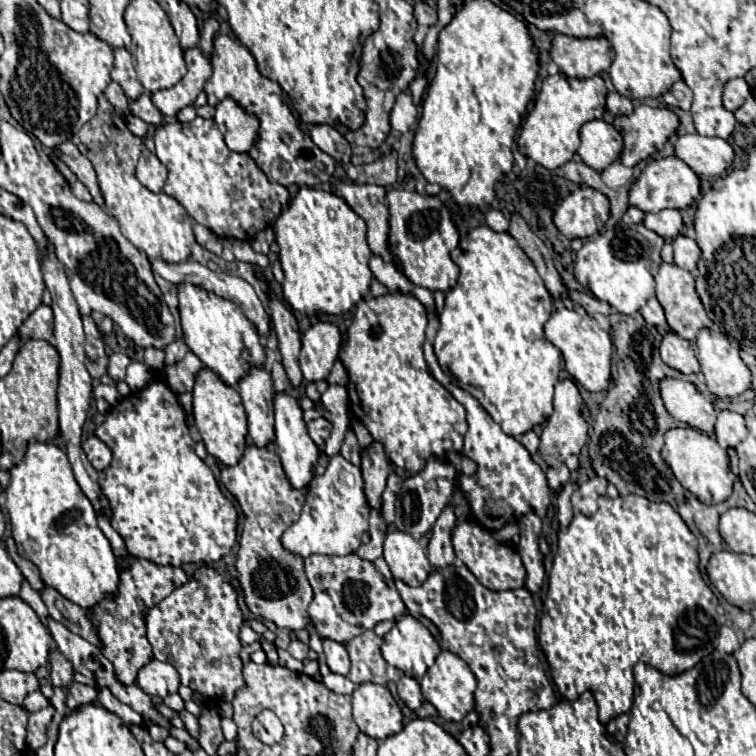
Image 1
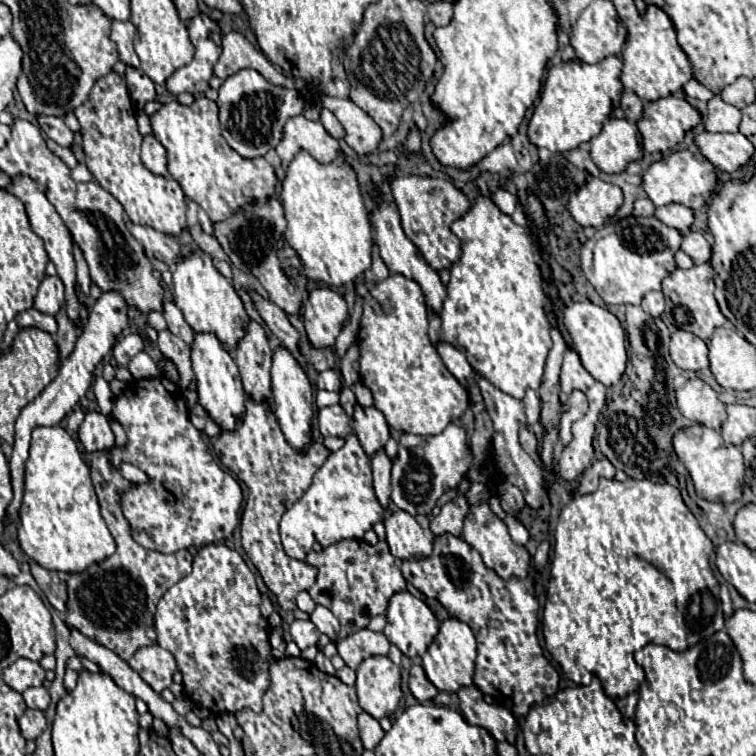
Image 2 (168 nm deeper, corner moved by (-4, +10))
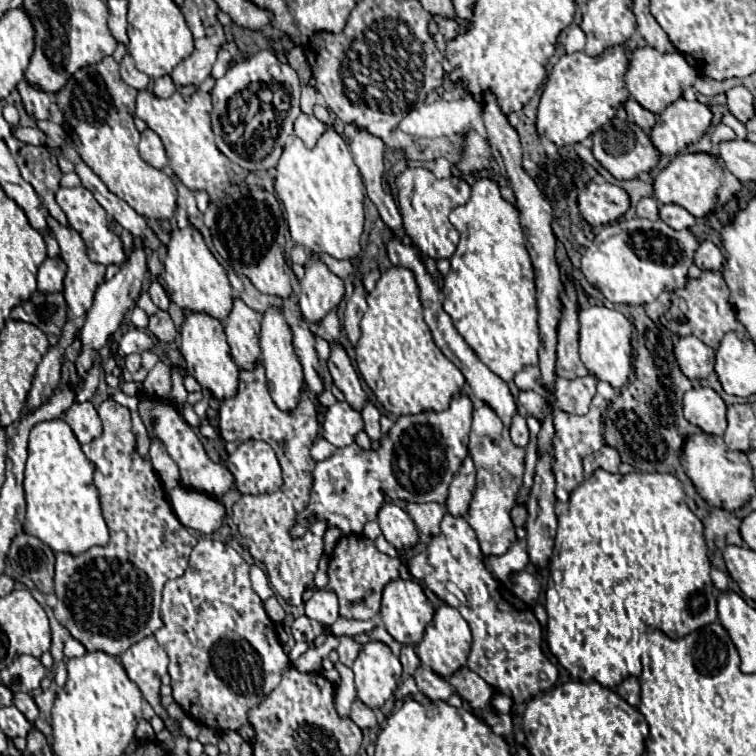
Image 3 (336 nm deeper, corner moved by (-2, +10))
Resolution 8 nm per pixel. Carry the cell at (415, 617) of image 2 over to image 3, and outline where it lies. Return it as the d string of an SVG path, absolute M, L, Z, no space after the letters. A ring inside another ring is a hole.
M395 579L389 581L383 589L383 601L381 601L381 619L387 627L387 631L397 639L401 645L415 645L423 637L423 629L433 619L433 605L423 593L423 587L413 579Z

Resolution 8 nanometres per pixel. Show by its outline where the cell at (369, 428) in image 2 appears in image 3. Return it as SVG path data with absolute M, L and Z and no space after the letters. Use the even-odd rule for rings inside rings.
M331 341L331 355L327 359L327 367L331 371L333 383L343 391L345 399L349 405L355 405L355 409L363 409L363 401L367 401L367 395L361 387L359 375L347 355L347 351L343 349L343 345L339 341Z

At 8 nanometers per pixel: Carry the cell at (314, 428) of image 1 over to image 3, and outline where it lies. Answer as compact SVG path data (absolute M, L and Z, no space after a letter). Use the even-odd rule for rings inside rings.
M335 403L323 417L323 437L335 447L347 447L355 441L355 435L363 431L363 419L349 403Z

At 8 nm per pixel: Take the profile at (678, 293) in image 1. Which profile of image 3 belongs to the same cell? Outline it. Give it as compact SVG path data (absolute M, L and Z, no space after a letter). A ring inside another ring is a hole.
M703 271L703 275L699 279L689 279L685 289L675 291L669 315L671 315L671 319L667 323L669 331L677 333L679 337L695 335L713 349L719 347L725 333L735 331L739 325L739 321L735 317L735 309L729 303L729 287L725 285L725 293L723 293L723 275L715 273L715 271Z

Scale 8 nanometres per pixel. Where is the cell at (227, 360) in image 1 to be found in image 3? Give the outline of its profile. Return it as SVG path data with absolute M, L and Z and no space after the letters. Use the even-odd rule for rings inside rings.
M187 225L183 229L179 227L171 229L171 237L167 243L165 271L161 275L161 281L169 299L183 309L211 313L213 317L219 317L219 319L227 317L227 313L231 311L233 289L227 279L227 273L221 267L221 263L213 257L201 233L193 225Z

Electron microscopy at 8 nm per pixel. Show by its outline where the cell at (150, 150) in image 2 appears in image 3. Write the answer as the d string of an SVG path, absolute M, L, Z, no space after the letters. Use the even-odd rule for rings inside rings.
M145 129L141 133L141 143L139 143L139 153L143 157L143 161L147 161L149 165L157 167L157 169L165 169L167 165L167 155L163 149L163 143L159 139L159 135L151 129Z

